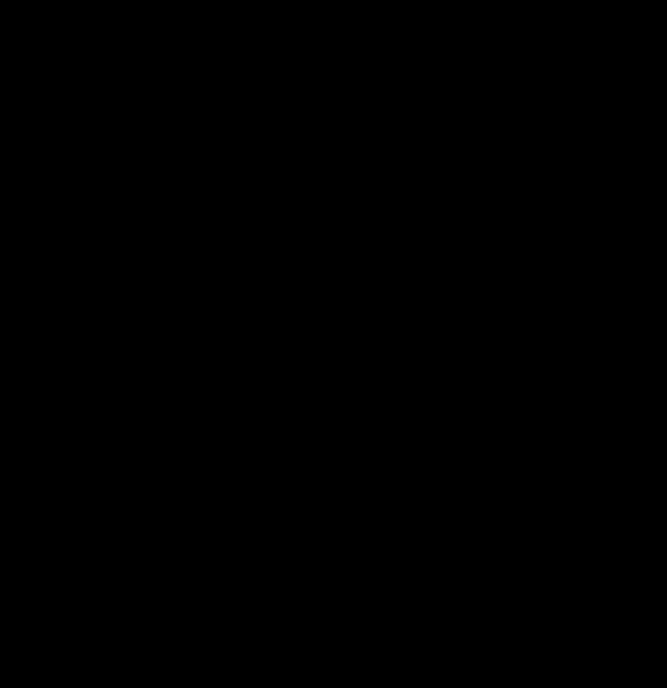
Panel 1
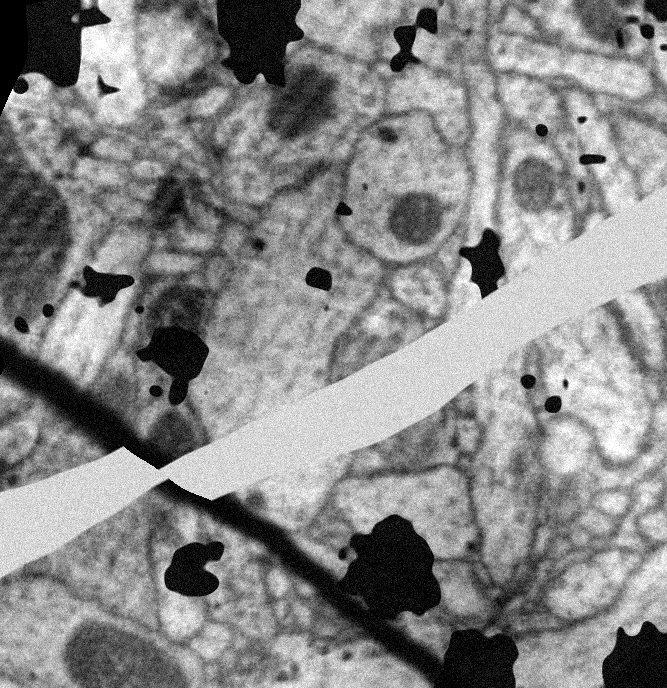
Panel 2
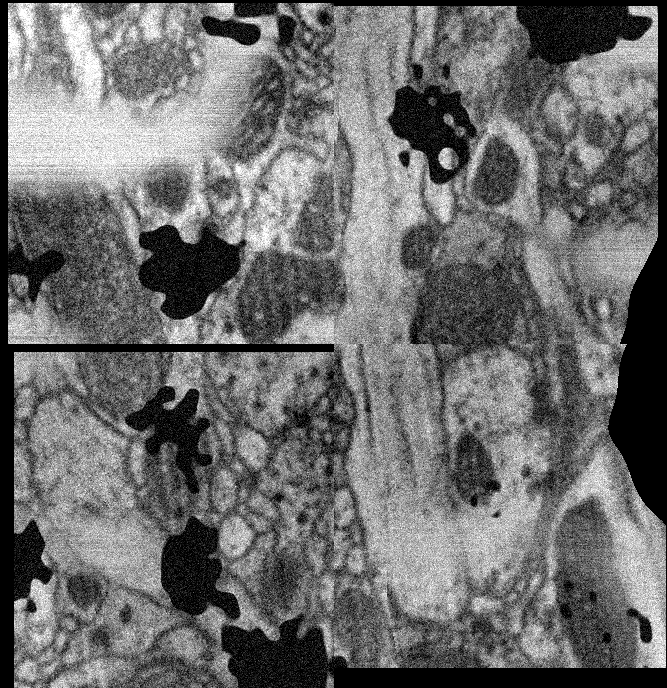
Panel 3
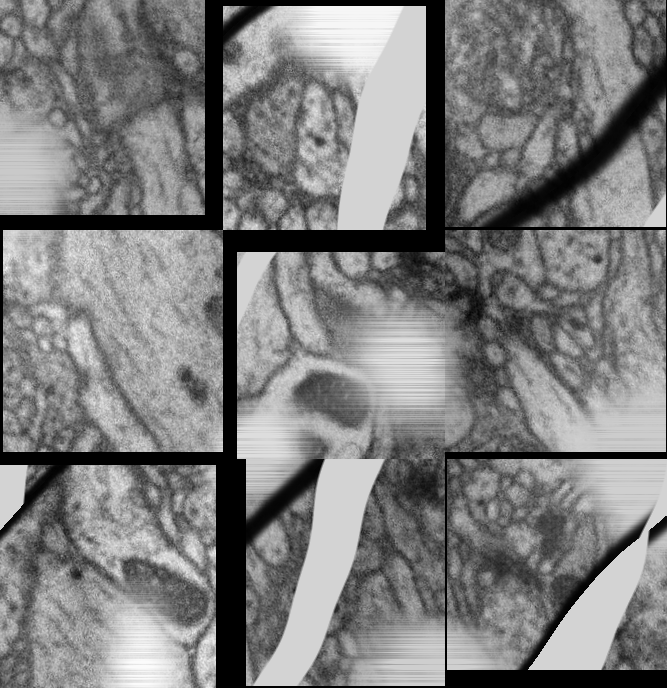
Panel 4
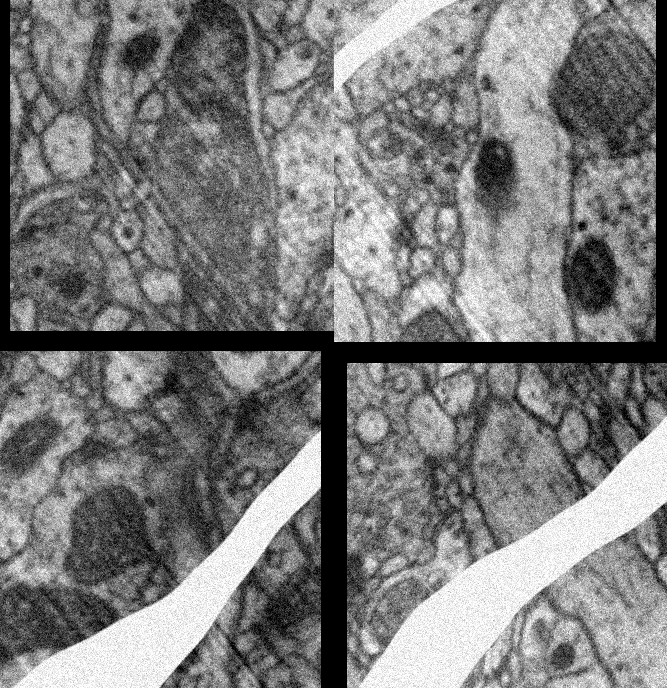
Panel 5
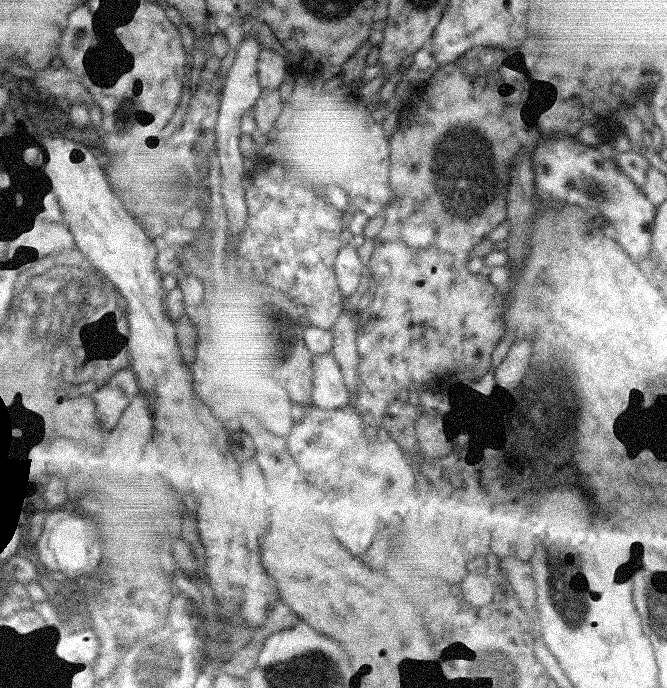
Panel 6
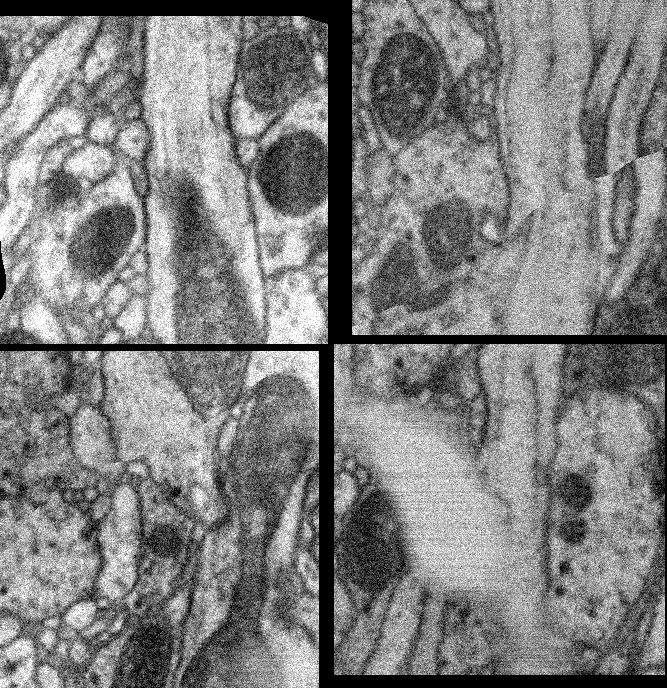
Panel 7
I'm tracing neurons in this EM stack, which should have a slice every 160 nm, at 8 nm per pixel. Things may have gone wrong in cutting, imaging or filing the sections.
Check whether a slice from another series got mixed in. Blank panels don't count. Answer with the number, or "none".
2

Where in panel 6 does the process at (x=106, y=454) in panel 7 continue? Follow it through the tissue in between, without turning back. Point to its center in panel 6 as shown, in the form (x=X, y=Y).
(x=78, y=418)

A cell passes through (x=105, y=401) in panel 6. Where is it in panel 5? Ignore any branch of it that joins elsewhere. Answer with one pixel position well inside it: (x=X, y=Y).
(x=114, y=319)

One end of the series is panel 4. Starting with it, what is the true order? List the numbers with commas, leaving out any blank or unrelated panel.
4, 6, 5, 3, 7

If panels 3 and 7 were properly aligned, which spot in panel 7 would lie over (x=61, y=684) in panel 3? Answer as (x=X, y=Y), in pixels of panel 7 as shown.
(x=130, y=635)

